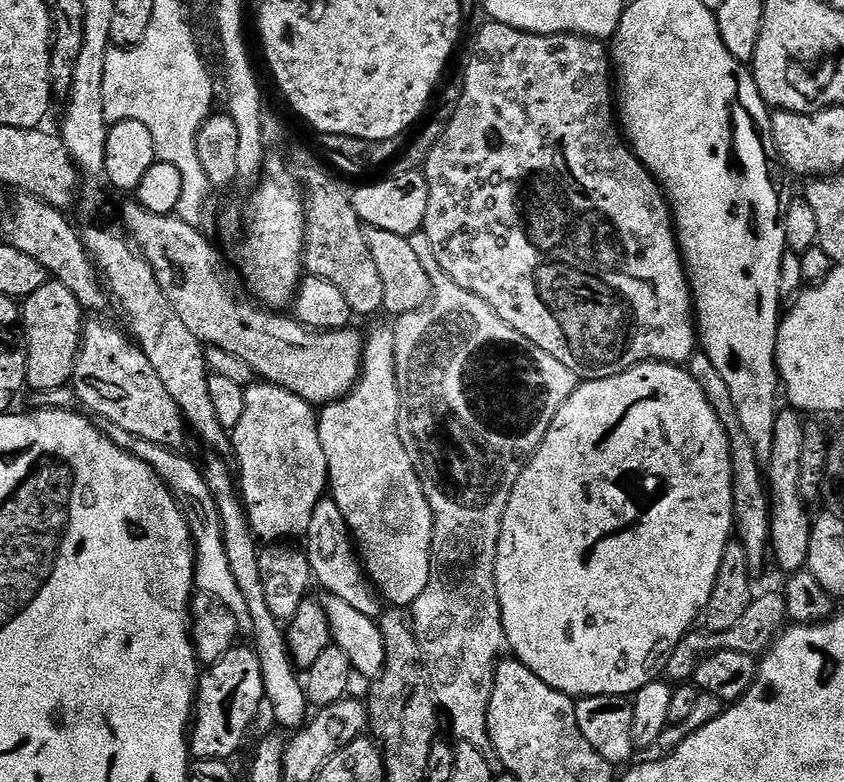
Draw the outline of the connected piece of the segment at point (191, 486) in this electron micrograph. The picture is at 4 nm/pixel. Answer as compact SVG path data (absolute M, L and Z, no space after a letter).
M105 423L102 430L119 448L149 464L162 477L173 496L180 501L180 508L184 511L192 531L192 544L196 548L196 588L203 595L213 596L218 602L222 602L222 606L226 606L230 614L234 614L238 622L239 635L244 638L251 637L254 621L250 619L250 606L246 606L246 602L242 599L242 590L238 590L238 582L234 582L234 574L230 571L230 562L226 559L222 522L214 498L204 481L201 465L180 456L184 454L179 451L163 448L160 444L146 442L146 438L129 434L127 430L122 430L122 426Z

